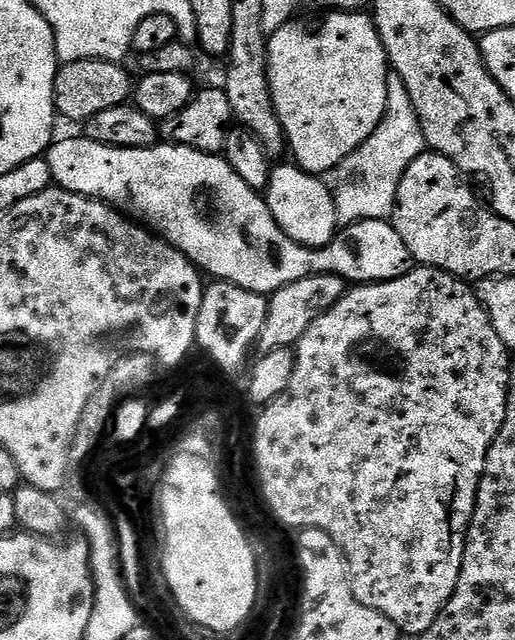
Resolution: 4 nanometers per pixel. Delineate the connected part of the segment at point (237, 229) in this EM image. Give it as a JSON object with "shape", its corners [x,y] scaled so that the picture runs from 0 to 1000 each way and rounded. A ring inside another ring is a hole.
{"shape":[[[153,214],[155,217],[117,217],[111,216],[101,228],[89,238],[89,247],[97,258],[97,270],[101,272],[103,288],[118,292],[122,298],[136,302],[151,302],[153,305],[171,305],[177,311],[200,311],[206,317],[216,317],[219,323],[235,331],[254,331],[254,323],[274,336],[270,341],[301,366],[317,370],[324,380],[344,386],[346,391],[361,400],[373,411],[379,411],[390,425],[406,423],[419,439],[452,442],[480,455],[491,455],[515,464],[526,463],[530,455],[548,452],[555,445],[563,445],[571,439],[586,439],[586,433],[602,433],[604,430],[654,430],[664,433],[678,444],[705,445],[711,442],[748,442],[750,439],[765,439],[773,433],[781,433],[790,423],[798,423],[804,416],[804,406],[796,389],[788,389],[788,381],[781,377],[781,370],[773,370],[773,364],[761,355],[759,347],[751,342],[713,342],[711,345],[695,345],[683,348],[678,355],[660,355],[652,367],[645,372],[645,378],[629,386],[590,386],[584,380],[575,380],[565,370],[551,363],[540,352],[540,345],[532,345],[532,339],[524,333],[515,306],[507,300],[495,298],[485,289],[478,289],[478,283],[470,283],[470,277],[462,277],[462,270],[454,270],[454,264],[443,256],[441,247],[427,242],[402,242],[390,236],[379,236],[367,230],[348,228],[332,220],[305,222],[299,230],[270,230],[268,233],[252,233],[250,230],[216,230],[214,227],[198,227],[190,220],[169,214]]]}

